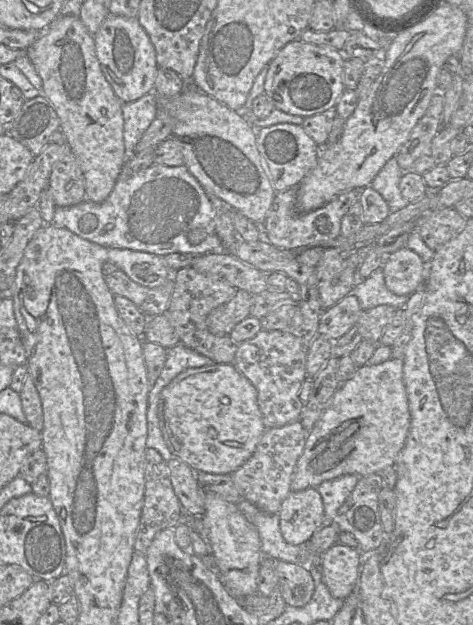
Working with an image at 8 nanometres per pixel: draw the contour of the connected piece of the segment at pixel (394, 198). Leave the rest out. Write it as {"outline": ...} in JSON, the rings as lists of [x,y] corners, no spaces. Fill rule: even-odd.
{"outline":[[[391,157],[371,182],[387,202],[391,213],[404,208],[409,202],[402,196],[399,183],[403,175],[396,157]]]}

